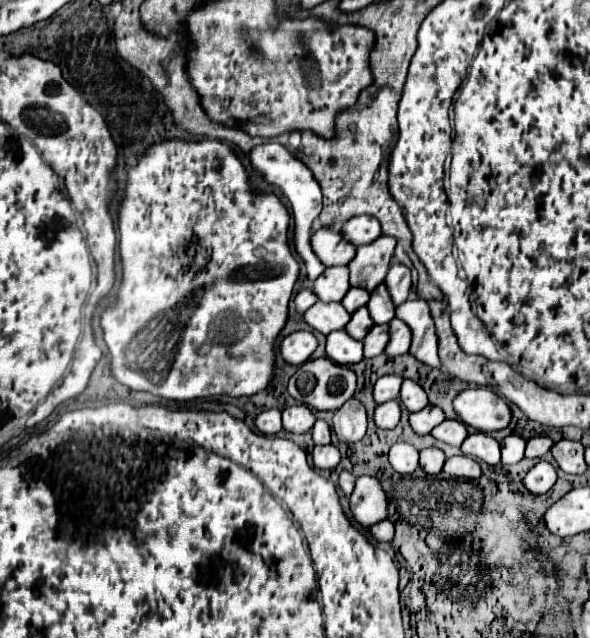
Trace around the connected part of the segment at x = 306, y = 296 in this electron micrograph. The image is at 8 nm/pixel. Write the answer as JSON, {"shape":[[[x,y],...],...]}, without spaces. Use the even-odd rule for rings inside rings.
{"shape":[[[301,289],[301,291],[295,295],[295,309],[297,309],[297,313],[305,313],[315,301],[317,301],[317,297],[313,295],[311,289]]]}

